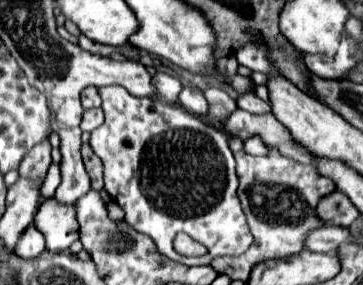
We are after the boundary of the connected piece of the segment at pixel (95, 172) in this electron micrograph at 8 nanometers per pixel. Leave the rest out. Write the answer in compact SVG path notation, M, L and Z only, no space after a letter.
M87 144L81 146L81 154L83 154L83 164L87 166L87 172L91 176L93 190L101 190L103 188L103 164L101 164L101 158L97 158Z

